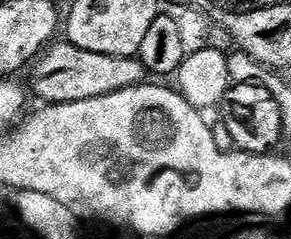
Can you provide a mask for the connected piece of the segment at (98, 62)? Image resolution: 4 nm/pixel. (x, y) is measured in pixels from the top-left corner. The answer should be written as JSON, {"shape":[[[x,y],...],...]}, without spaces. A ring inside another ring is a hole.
{"shape":[[[60,41],[49,45],[43,51],[39,61],[35,63],[37,66],[32,74],[32,90],[41,98],[41,103],[57,106],[58,104],[74,104],[78,100],[94,100],[98,96],[110,96],[110,92],[122,92],[122,88],[139,86],[145,81],[146,71],[139,57],[102,56],[102,52],[86,52],[86,48],[78,48],[73,42]]]}

